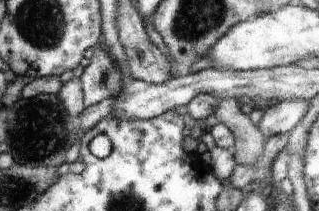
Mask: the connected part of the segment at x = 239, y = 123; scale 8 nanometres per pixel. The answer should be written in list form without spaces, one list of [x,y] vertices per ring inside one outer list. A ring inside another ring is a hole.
[[[224,97],[218,101],[214,111],[218,124],[226,125],[234,135],[235,145],[232,150],[234,159],[239,165],[254,165],[262,159],[262,149],[266,139],[263,138],[258,126],[241,111],[239,101]]]

